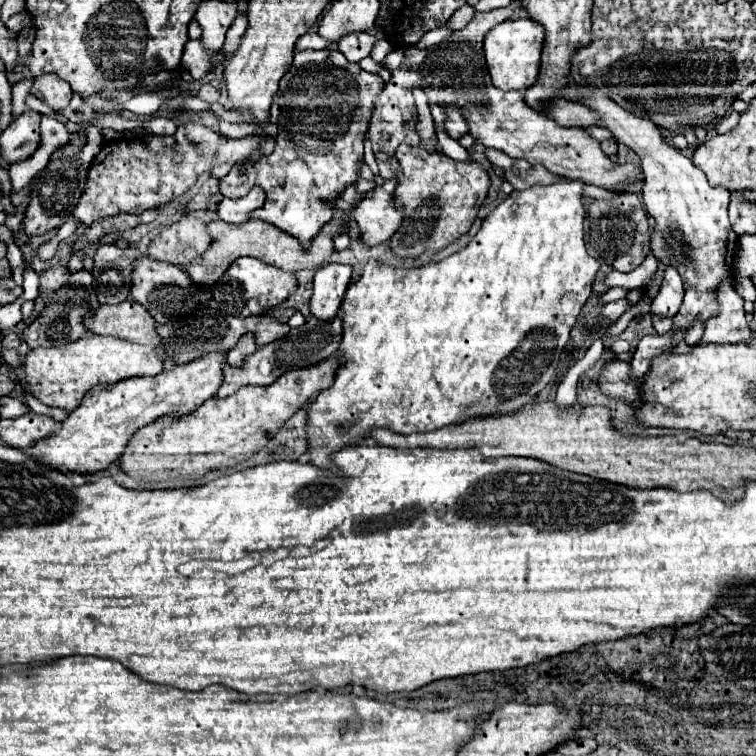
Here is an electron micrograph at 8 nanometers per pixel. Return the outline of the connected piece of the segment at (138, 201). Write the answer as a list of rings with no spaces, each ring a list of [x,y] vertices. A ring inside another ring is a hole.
[[[192,122],[178,126],[172,136],[148,134],[134,140],[108,142],[88,168],[86,190],[76,204],[72,218],[90,226],[96,220],[122,212],[138,214],[142,210],[158,208],[192,188],[202,173],[210,172],[213,177],[221,179],[236,161],[248,156],[249,136],[230,139]],[[192,142],[200,142],[202,148],[194,148]]]

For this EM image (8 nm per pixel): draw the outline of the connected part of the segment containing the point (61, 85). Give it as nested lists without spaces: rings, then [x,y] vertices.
[[[44,74],[44,76],[36,78],[30,92],[40,96],[40,100],[44,104],[48,104],[50,108],[54,108],[54,110],[66,108],[70,98],[72,98],[70,86],[62,78],[54,76],[54,74]]]

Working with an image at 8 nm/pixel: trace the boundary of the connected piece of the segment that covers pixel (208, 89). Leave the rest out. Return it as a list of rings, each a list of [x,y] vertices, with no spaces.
[[[204,84],[204,86],[202,86],[198,92],[196,92],[196,96],[198,96],[200,100],[208,102],[208,104],[212,104],[212,102],[218,102],[218,98],[220,98],[218,90],[216,90],[214,86],[210,86],[210,84]]]

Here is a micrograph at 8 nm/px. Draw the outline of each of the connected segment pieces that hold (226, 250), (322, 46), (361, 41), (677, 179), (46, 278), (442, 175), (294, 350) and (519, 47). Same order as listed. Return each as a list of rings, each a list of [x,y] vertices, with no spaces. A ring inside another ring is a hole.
[[[336,202],[330,206],[332,206],[332,220],[326,222],[326,226],[322,226],[322,230],[318,232],[318,236],[314,236],[314,240],[310,240],[308,248],[304,248],[298,238],[282,232],[280,228],[276,228],[274,224],[268,224],[264,220],[246,220],[242,224],[226,224],[222,220],[214,220],[208,224],[208,232],[214,238],[214,242],[208,248],[208,252],[204,252],[204,264],[212,264],[216,270],[220,270],[220,268],[226,270],[228,264],[234,262],[236,258],[252,256],[252,258],[268,262],[280,270],[290,270],[290,272],[316,270],[324,262],[328,262],[328,258],[334,254],[334,236],[340,232],[352,230],[352,222],[344,222],[346,210],[340,208]]]
[[[306,32],[304,36],[298,38],[296,42],[296,50],[326,50],[330,46],[330,40],[318,36],[316,32]]]
[[[348,32],[338,40],[338,50],[350,60],[350,62],[360,62],[366,58],[372,50],[374,36],[368,32]]]
[[[568,76],[568,82],[558,92],[562,98],[578,102],[598,112],[598,126],[608,128],[618,142],[626,144],[640,156],[644,172],[644,186],[642,186],[644,204],[656,220],[652,252],[662,264],[676,266],[684,280],[686,294],[680,312],[674,316],[674,328],[688,328],[684,342],[690,346],[700,344],[704,332],[704,320],[718,312],[718,306],[712,298],[712,290],[718,286],[722,278],[734,276],[732,264],[738,236],[728,220],[730,192],[722,186],[710,186],[704,172],[696,168],[688,156],[684,156],[680,150],[668,146],[662,140],[660,130],[654,122],[624,110],[612,98],[602,94],[600,88],[592,84],[580,86],[572,76]],[[576,92],[582,92],[582,98],[578,98]],[[696,316],[700,316],[702,320],[694,322]]]
[[[52,262],[50,268],[40,272],[40,298],[46,304],[50,304],[50,300],[54,300],[54,292],[58,292],[58,288],[62,288],[62,284],[66,284],[66,280],[70,278],[70,270],[66,262]]]
[[[406,144],[398,146],[396,158],[400,160],[402,176],[394,196],[398,204],[406,208],[406,212],[402,226],[390,238],[388,246],[398,256],[418,256],[426,250],[440,250],[460,234],[468,232],[490,188],[490,176],[486,168],[474,160],[460,162],[446,154],[410,148]]]
[[[336,314],[330,322],[324,322],[324,320],[318,320],[318,318],[308,318],[304,326],[292,328],[284,338],[280,338],[272,344],[266,344],[262,348],[256,348],[256,352],[246,356],[246,360],[240,368],[226,364],[224,384],[222,384],[222,388],[218,390],[216,396],[220,396],[220,398],[230,396],[230,394],[238,392],[242,386],[268,386],[280,374],[284,374],[288,370],[312,366],[312,364],[318,364],[320,360],[334,356],[338,352],[340,342],[342,342],[342,330],[344,330],[342,314]]]
[[[530,18],[506,20],[494,26],[484,38],[484,56],[492,82],[502,90],[526,90],[528,86],[532,86],[540,68],[542,40],[544,32],[540,24],[534,24],[534,20]]]

